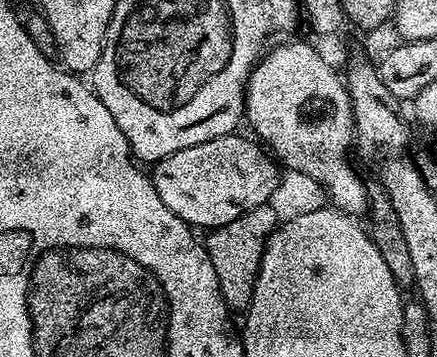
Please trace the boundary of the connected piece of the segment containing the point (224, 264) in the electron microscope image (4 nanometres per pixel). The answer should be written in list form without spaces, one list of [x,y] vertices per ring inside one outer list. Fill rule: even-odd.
[[[266,204],[240,216],[234,223],[223,225],[207,234],[208,239],[205,239],[204,246],[218,278],[219,293],[231,312],[243,312],[252,302],[261,259],[268,245],[266,239],[279,221],[274,209]]]

